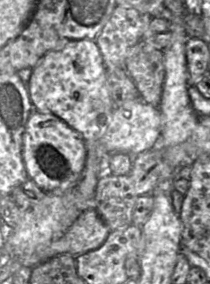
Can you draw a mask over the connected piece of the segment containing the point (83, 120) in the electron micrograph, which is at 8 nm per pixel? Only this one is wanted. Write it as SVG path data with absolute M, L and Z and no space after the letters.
M82 39L82 40L70 40L67 43L63 44L57 49L51 50L47 52L39 61L39 63L32 68L32 74L28 83L28 91L30 95L31 102L33 104L34 110L38 110L43 113L50 113L54 114L60 119L62 119L64 122L66 122L70 127L72 127L74 130L78 131L86 143L86 158L87 158L87 147L88 142L98 142L98 140L104 135L108 121L110 118L110 115L113 110L113 101L112 96L109 90L108 80L107 80L107 68L104 64L104 60L102 57L102 54L100 52L100 49L96 43L95 40L89 40L89 39Z

